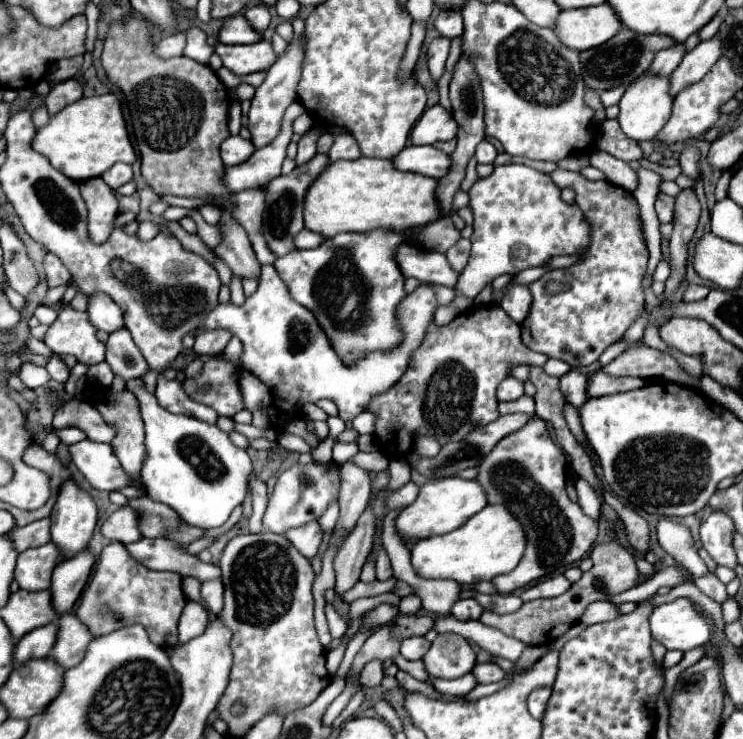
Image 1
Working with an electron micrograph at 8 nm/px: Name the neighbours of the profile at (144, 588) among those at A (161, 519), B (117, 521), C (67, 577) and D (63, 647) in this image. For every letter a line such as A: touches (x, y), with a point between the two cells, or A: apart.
A: apart
B: touches (116, 541)
C: touches (81, 593)
D: touches (83, 623)

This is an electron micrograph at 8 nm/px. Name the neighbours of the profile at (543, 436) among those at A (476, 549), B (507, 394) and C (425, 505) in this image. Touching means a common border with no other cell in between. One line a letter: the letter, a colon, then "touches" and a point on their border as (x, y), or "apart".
A: touches (524, 535)
B: apart
C: touches (483, 490)

